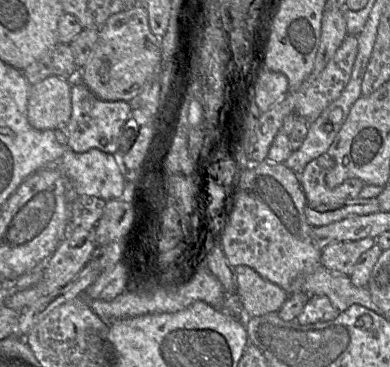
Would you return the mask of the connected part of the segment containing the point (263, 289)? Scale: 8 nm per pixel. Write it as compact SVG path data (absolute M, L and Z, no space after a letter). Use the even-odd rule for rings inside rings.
M236 266L233 272L245 317L277 312L288 299L280 286L262 278L249 266Z

